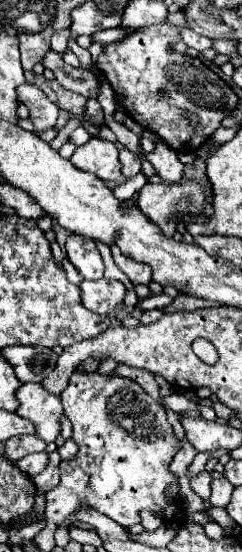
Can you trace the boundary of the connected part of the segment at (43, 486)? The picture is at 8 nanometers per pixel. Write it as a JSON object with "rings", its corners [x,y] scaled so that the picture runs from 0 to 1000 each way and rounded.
{"rings":[[[236,817],[202,821],[194,850],[169,861],[136,864],[136,875],[153,879],[161,889],[202,889],[202,886],[219,886],[244,875],[244,835],[252,835],[252,828],[244,828]]]}

